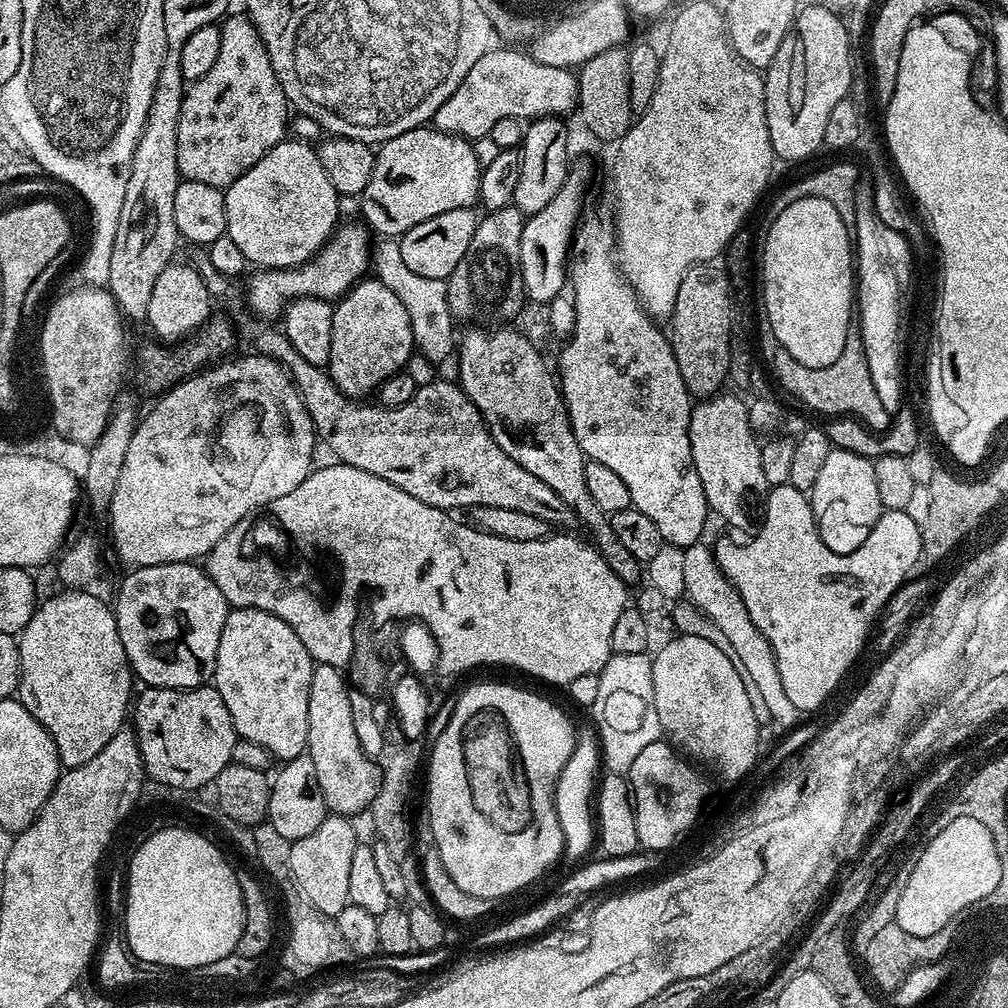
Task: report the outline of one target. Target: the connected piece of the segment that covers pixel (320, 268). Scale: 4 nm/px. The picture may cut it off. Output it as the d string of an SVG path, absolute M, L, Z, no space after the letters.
M341 223L333 232L332 239L327 240L324 247L305 264L296 268L265 268L253 271L256 273L248 280L246 304L264 319L261 321L268 322L271 321L268 320L271 316L279 317L289 302L298 298L309 296L335 302L369 275L373 244L373 237L363 223Z

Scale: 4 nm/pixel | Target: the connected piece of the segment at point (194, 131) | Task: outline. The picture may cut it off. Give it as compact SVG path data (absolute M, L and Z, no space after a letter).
M247 15L231 16L219 25L220 45L214 66L187 85L178 122L181 177L221 190L246 174L290 132L290 105L256 27Z

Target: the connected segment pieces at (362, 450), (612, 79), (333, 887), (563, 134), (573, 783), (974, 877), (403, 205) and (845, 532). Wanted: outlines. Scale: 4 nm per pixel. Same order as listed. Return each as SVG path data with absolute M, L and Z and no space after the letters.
M260 326L252 332L252 344L257 353L271 360L278 361L292 379L292 384L300 391L302 402L316 427L316 434L321 445L326 444L339 463L366 470L375 477L385 478L391 485L411 494L420 502L444 511L457 511L456 508L496 508L518 510L521 514L534 514L542 518L556 530L572 530L578 521L574 510L562 500L541 479L524 470L514 462L490 434L479 410L470 402L459 383L442 378L435 378L429 385L417 387L414 398L406 406L381 408L372 402L361 403L359 399L346 396L338 390L324 368L314 366L294 350L291 342L285 338L279 327Z
M627 47L602 50L602 54L594 54L594 58L580 65L576 103L581 122L588 127L590 135L600 140L618 142L632 129L634 113L630 106L630 58Z
M329 814L325 816L322 826L314 830L314 834L306 834L306 838L291 841L290 880L310 906L333 918L349 904L350 861L354 856L358 837L348 820L351 819L344 814Z
M555 116L539 117L525 127L524 142L519 149L520 173L518 186L514 186L512 204L525 217L538 214L538 210L546 210L546 202L551 202L554 194L562 190L562 182L566 182L570 159L568 160L568 128L563 119Z
M581 727L577 731L574 750L570 754L570 758L556 783L556 813L558 814L558 822L562 826L562 834L564 835L564 851L567 859L578 860L576 862L583 861L585 859L583 856L591 848L594 848L594 789L598 784L596 771L601 771L602 768L602 753L597 733L591 727L588 728L583 729Z
M957 818L946 830L942 830L937 837L934 837L919 849L919 855L915 857L916 865L910 874L910 882L906 882L906 890L902 890L902 898L898 898L898 910L896 911L895 924L906 934L918 934L929 936L935 931L942 929L955 915L963 908L986 898L993 893L998 886L1001 877L1001 867L998 862L998 850L994 846L994 838L978 818Z
M432 126L406 130L406 134L398 134L383 141L376 152L370 182L359 197L363 223L373 233L381 232L378 233L381 237L399 238L414 226L438 214L446 214L446 210L472 208L480 198L482 160L476 157L476 152L471 146L473 145L463 136L442 132Z
M833 447L818 474L818 482L814 482L810 499L822 542L826 542L834 554L850 554L858 550L858 546L870 538L870 530L874 530L882 511L873 461L850 450Z

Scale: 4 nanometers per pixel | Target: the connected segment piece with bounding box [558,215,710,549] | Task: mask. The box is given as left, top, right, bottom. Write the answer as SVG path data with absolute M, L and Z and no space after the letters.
M585 215L581 219L580 223L576 225L576 230L572 238L572 247L570 249L570 292L574 297L574 303L576 307L577 320L574 322L574 330L572 335L563 341L562 346L564 349L560 352L560 372L558 368L558 383L560 385L560 393L564 396L564 405L568 411L568 417L570 418L570 426L574 430L574 438L578 440L578 446L584 451L585 457L588 460L593 460L594 462L602 462L602 466L606 466L609 470L614 470L614 474L618 474L618 478L622 478L622 482L626 482L626 490L630 490L630 498L632 499L632 507L642 510L642 514L646 514L646 518L650 518L650 522L654 522L654 526L658 526L658 534L662 534L665 544L673 544L678 548L688 548L695 544L701 543L702 535L704 532L704 527L708 524L708 516L710 517L710 509L708 507L708 499L706 498L706 490L702 490L702 478L698 478L698 470L694 466L694 458L692 457L692 451L690 450L690 434L688 433L688 427L690 426L690 418L692 417L692 409L694 407L693 397L689 396L688 388L684 384L684 379L682 378L682 370L678 370L678 362L674 358L674 350L672 349L672 341L667 335L664 336L660 333L660 328L655 319L649 316L647 312L644 311L643 304L640 303L640 299L636 296L636 291L628 284L628 280L620 273L620 266L617 257L614 255L616 252L616 234L614 231L614 224L611 219L603 220L600 216L588 216Z

